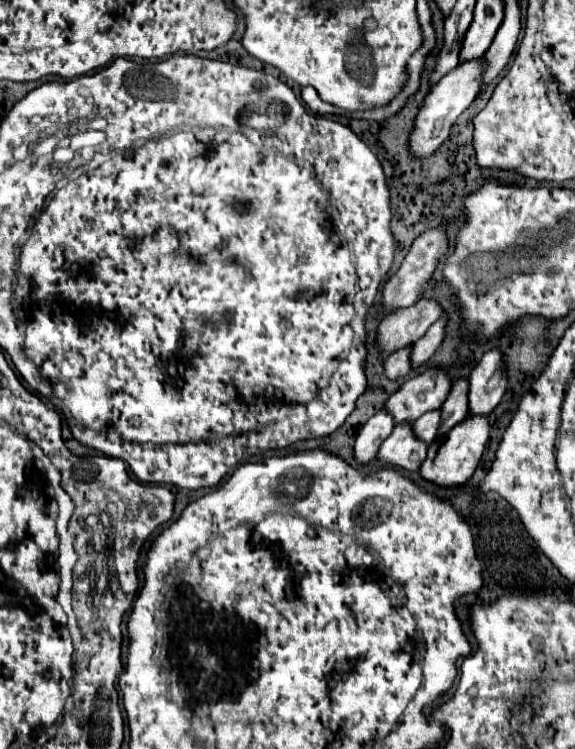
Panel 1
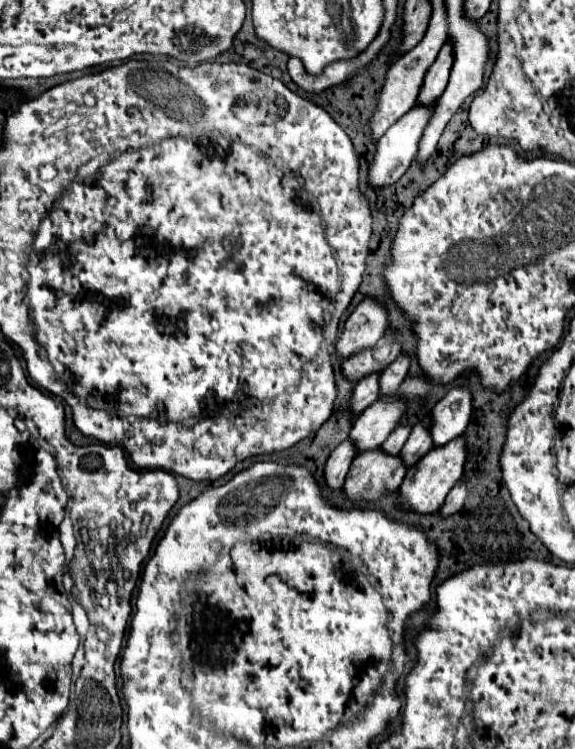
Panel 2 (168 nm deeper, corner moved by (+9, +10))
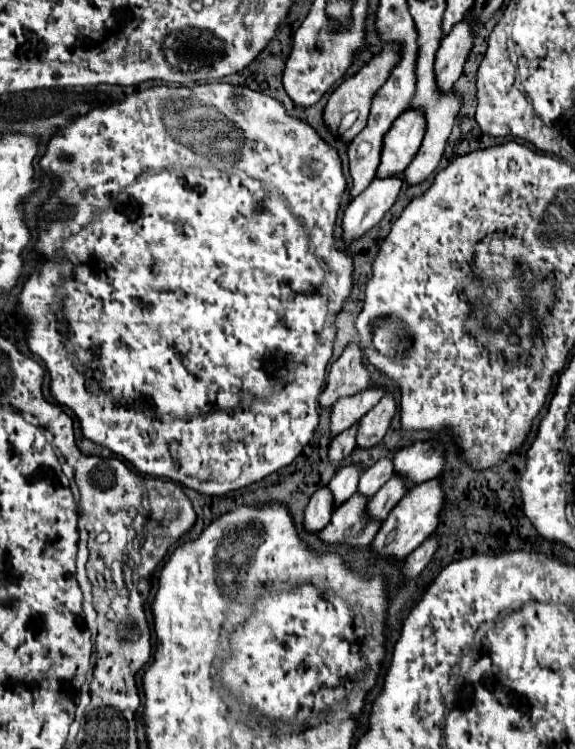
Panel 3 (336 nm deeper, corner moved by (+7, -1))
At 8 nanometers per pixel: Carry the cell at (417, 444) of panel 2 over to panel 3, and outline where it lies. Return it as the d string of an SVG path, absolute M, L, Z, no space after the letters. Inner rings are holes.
M391 476L389 482L385 482L385 486L381 486L381 490L369 500L369 516L385 520L391 508L403 498L405 492L405 482L401 482L401 478Z

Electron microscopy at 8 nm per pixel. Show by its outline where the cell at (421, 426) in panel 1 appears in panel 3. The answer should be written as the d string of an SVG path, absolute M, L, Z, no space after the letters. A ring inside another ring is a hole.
M381 458L363 472L359 480L359 492L371 498L391 476L393 476L393 458Z

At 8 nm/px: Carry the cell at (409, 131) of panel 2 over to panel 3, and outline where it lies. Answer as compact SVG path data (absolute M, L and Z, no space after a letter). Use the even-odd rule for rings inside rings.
M375 176L373 182L345 210L343 238L349 242L371 230L395 204L403 186L405 186L403 176L393 176L393 178Z

